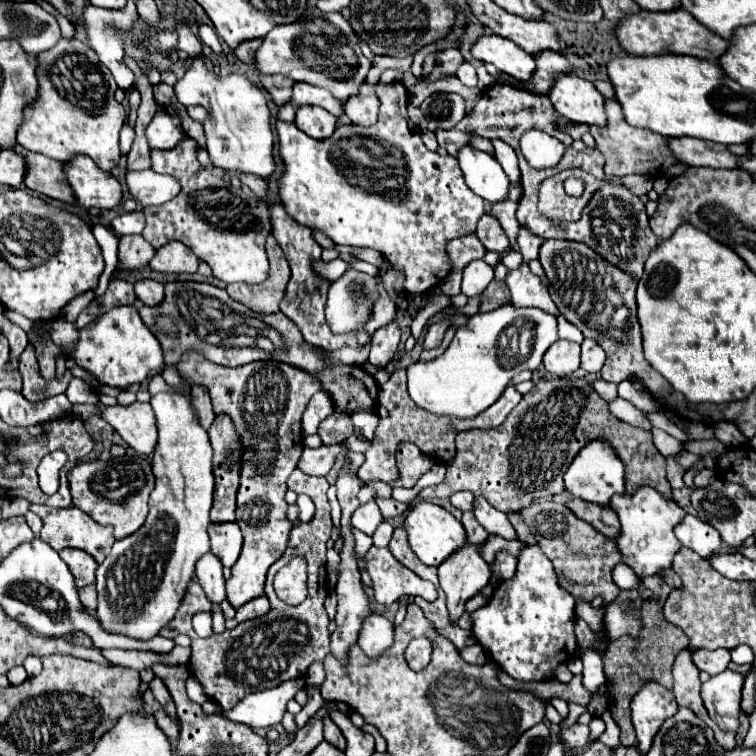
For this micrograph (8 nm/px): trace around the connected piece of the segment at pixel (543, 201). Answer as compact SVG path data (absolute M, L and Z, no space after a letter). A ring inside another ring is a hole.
M574 168L564 170L552 178L546 178L538 186L538 212L550 220L578 220L582 214L582 208L588 204L592 194L600 188L600 180L596 180L592 174ZM576 176L584 180L584 192L582 196L570 196L564 190L564 180Z

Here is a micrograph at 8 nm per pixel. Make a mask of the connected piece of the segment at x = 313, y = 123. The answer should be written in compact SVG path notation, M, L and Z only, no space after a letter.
M298 106L294 122L302 132L316 140L330 138L336 128L336 118L318 106Z

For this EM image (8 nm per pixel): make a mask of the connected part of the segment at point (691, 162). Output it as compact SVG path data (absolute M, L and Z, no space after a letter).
M668 138L672 154L678 162L688 166L714 166L714 168L738 168L736 156L716 142L704 142L698 138Z

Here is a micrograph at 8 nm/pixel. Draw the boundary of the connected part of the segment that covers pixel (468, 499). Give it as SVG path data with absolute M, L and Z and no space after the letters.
M458 492L458 494L454 494L454 496L450 498L452 506L454 506L454 508L458 508L460 512L466 512L466 510L470 510L470 506L472 506L472 500L474 500L474 496L472 496L472 494L468 494L468 492Z

